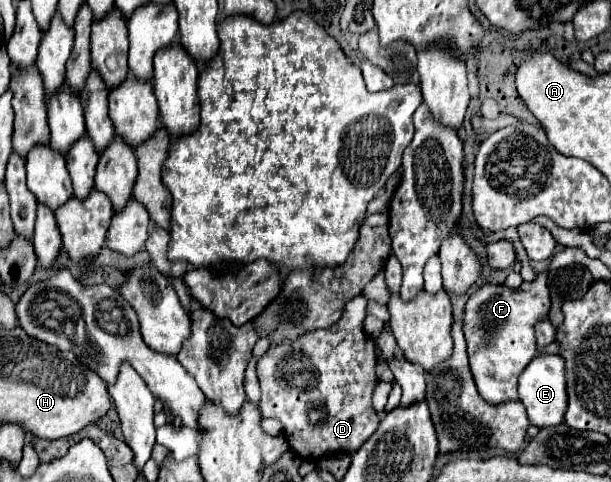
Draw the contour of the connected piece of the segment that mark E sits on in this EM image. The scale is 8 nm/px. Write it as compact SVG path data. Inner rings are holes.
M538 355L530 361L530 365L522 371L518 379L518 395L526 407L530 423L538 429L552 427L564 421L564 413L568 409L568 393L566 393L566 373L564 373L564 357L562 355Z

